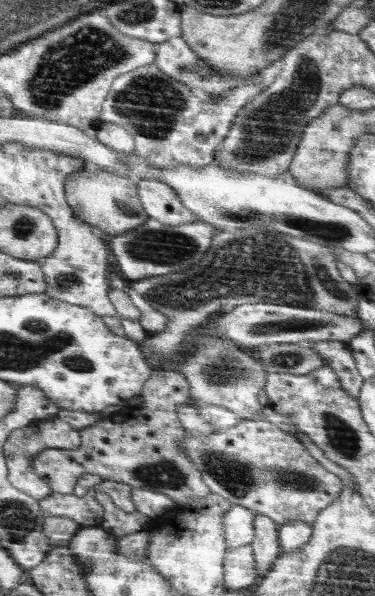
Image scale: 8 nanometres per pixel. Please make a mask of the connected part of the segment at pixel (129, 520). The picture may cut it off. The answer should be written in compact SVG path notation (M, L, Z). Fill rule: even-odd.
M96 491L94 498L104 510L101 527L116 538L143 530L153 523L150 518L140 512L126 513L119 510L106 493Z

